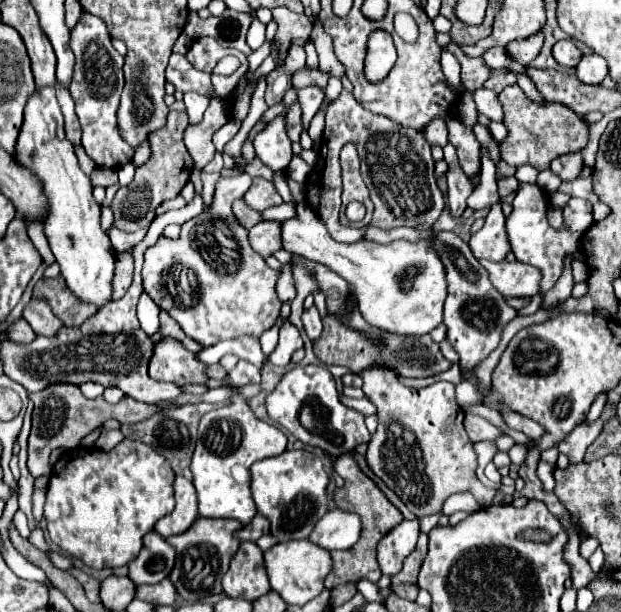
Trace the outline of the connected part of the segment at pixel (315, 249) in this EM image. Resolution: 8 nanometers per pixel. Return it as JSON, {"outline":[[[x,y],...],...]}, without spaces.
{"outline":[[[305,201],[297,205],[297,215],[283,223],[283,237],[283,245],[289,253],[331,267],[351,285],[357,307],[369,325],[395,335],[427,335],[443,321],[443,303],[447,295],[445,269],[425,241],[393,241],[381,245],[361,239],[355,243],[339,243],[331,239],[325,225]]]}

